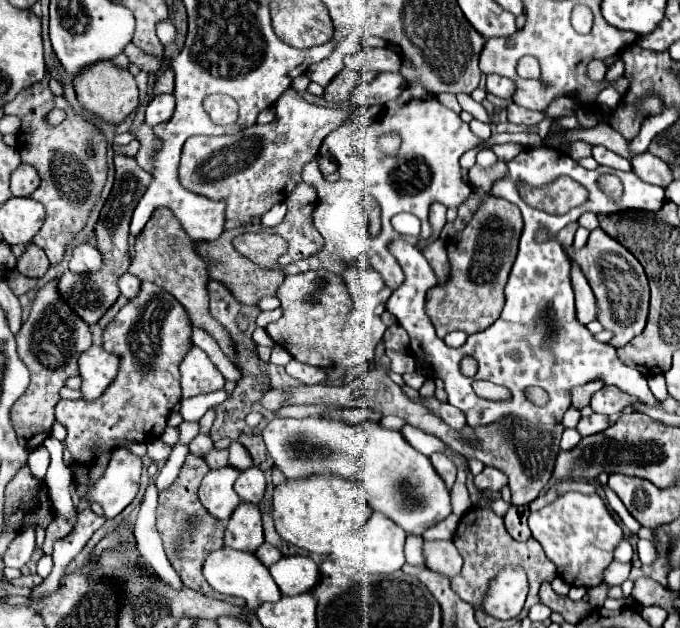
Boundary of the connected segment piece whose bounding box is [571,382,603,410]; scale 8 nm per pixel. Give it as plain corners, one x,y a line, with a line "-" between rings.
591,382
591,384
585,384
585,386
573,388
573,394
571,394
571,396
573,396
573,406
575,406
577,410
589,406
591,396
593,396
597,390
601,390
601,388
603,388
601,382

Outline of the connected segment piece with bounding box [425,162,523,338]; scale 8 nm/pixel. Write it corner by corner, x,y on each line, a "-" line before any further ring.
497,162
487,170
479,166
473,166
469,170
469,184
473,192
483,196
483,202
473,214
473,220
457,236
445,240
449,256
449,280
427,292
425,310
439,338
445,338
449,332
455,330
463,330
467,334
481,332
489,328
503,310
505,304
503,288
507,284
507,276
517,256
519,238
523,232
521,210
515,204
503,198
495,198
489,192
489,188
493,188
497,180
503,180
505,174
507,174
505,162

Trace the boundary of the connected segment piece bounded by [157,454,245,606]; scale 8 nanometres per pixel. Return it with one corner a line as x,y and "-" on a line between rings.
193,454
187,456
177,480
165,492
159,494
157,532
163,540
165,554
169,556
169,562
173,564
177,574
181,576
183,584
187,584
189,588
193,588
197,592
203,592
205,596
225,600
235,606
245,606
245,600
225,596
225,594
219,594
217,590
213,590
201,574
201,568
203,568
207,554
213,550
219,550
223,546
223,530
225,530
225,522
213,520
213,516
209,516
209,512
205,512
205,506
199,502
199,496
197,496
197,488
201,484
201,478
207,474
207,470
209,470
209,466
203,458
193,456

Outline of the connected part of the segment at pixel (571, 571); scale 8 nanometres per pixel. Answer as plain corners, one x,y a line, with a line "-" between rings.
567,492
529,516
529,528
543,546
547,558
557,566
559,576
571,586
593,588
603,582
605,568
613,562
613,550
623,538
621,526
599,494

